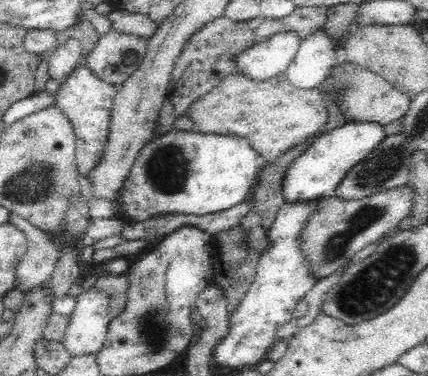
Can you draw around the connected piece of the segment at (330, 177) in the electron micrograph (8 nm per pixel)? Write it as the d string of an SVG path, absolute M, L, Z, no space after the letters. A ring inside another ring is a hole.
M348 121L316 136L306 150L286 168L282 180L284 202L310 202L333 196L346 173L363 161L386 138L386 129L376 122Z

